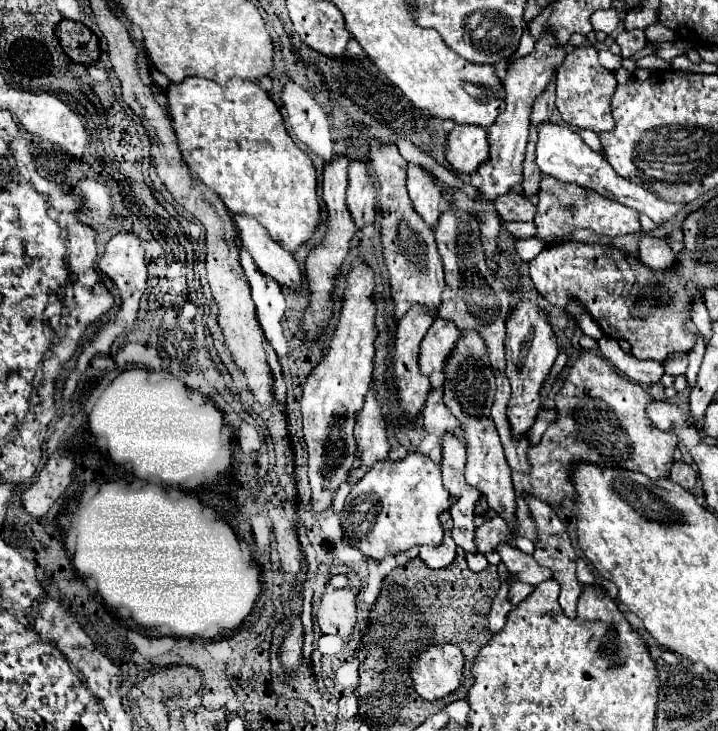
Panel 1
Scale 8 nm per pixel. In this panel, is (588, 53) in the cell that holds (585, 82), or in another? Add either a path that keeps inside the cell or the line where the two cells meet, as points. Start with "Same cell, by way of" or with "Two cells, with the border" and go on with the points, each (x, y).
Same cell, by way of (581, 65)

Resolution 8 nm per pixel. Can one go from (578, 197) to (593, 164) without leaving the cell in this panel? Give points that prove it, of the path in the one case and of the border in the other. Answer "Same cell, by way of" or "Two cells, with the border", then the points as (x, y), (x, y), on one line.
Two cells, with the border (549, 177), (579, 184), (582, 188), (592, 189), (594, 192), (599, 192), (602, 196), (607, 196), (620, 204), (635, 208), (640, 213)

